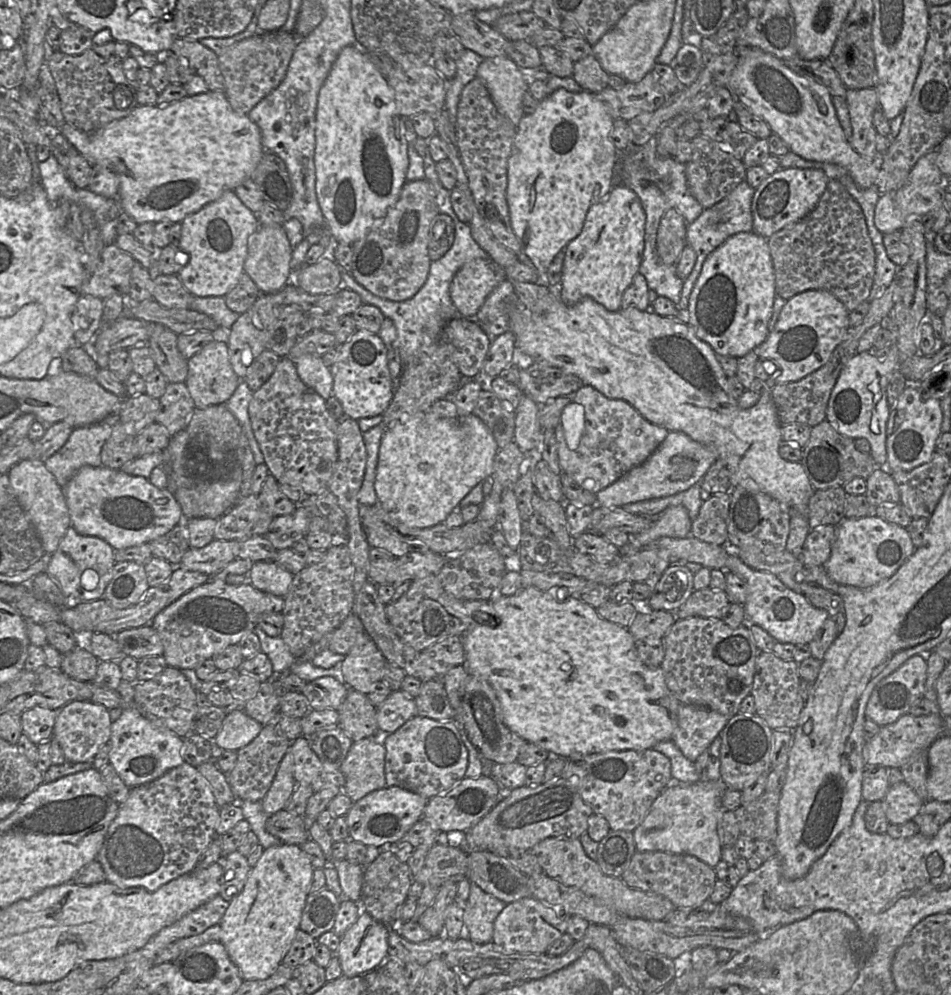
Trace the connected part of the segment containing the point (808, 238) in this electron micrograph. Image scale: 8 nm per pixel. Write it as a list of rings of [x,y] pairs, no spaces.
[[[829,180],[816,207],[803,219],[774,233],[768,244],[775,271],[776,295],[786,301],[806,290],[825,289],[850,312],[869,297],[875,274],[875,249],[861,206],[838,180]]]

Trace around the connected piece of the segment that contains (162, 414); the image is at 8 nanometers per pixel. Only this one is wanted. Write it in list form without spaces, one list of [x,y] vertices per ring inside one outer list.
[[[168,383],[159,399],[160,410],[156,422],[165,426],[170,436],[187,428],[196,410],[195,403],[185,383]]]

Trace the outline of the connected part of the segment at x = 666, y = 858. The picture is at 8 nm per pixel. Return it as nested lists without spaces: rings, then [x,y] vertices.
[[[636,851],[621,878],[630,888],[666,897],[676,908],[701,906],[709,899],[717,880],[715,869],[697,857],[663,851]]]

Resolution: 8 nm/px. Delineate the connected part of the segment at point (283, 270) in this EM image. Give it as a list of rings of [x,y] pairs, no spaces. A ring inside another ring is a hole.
[[[283,224],[259,225],[249,237],[244,272],[255,282],[261,293],[276,293],[290,283],[293,250]]]

